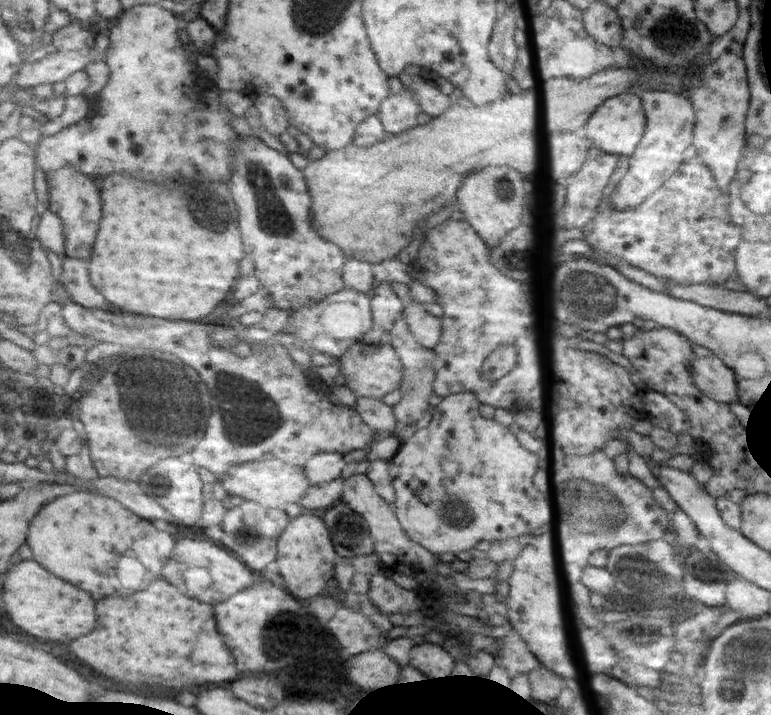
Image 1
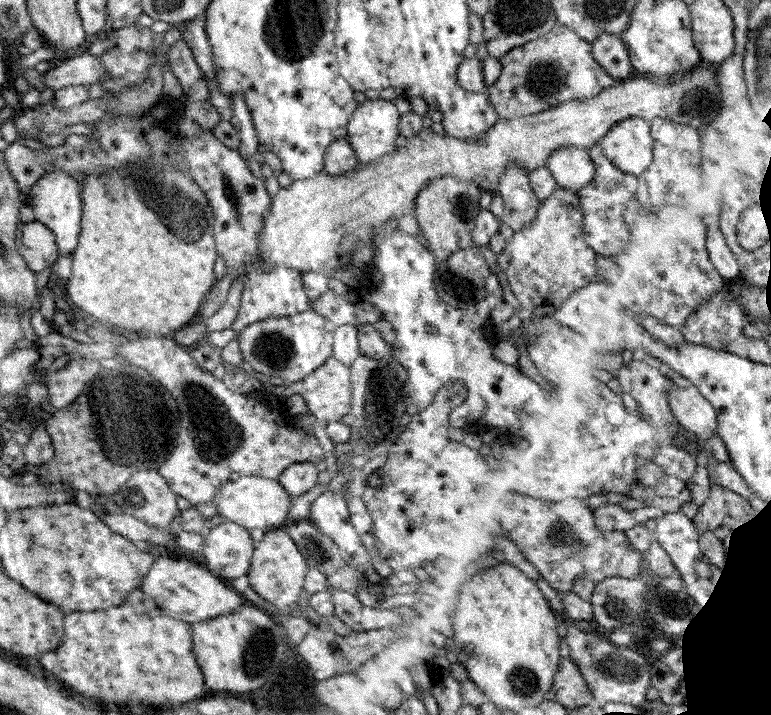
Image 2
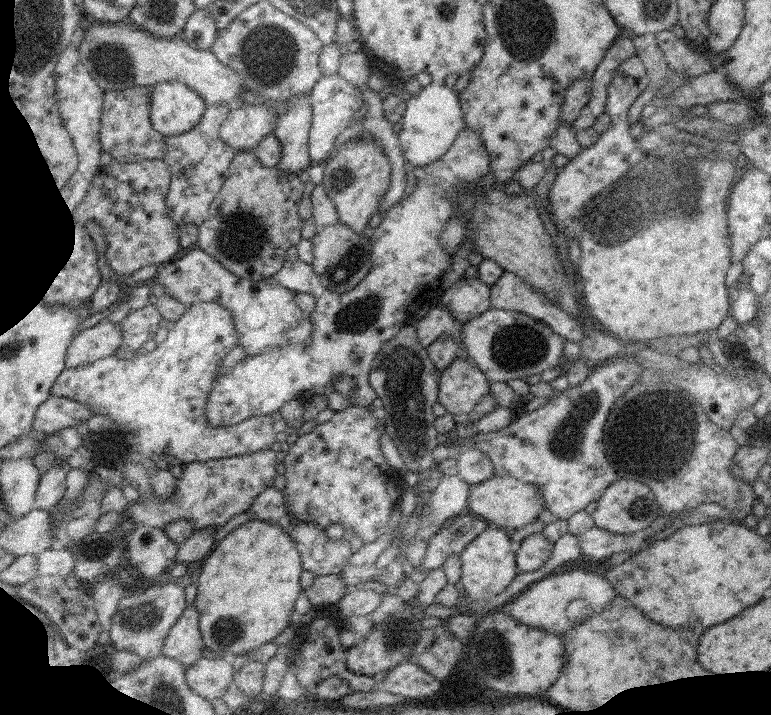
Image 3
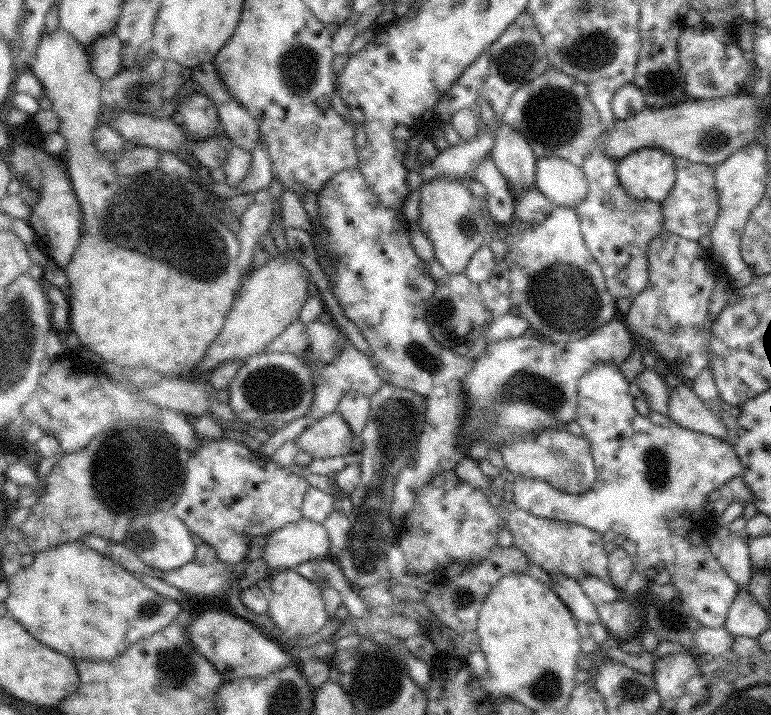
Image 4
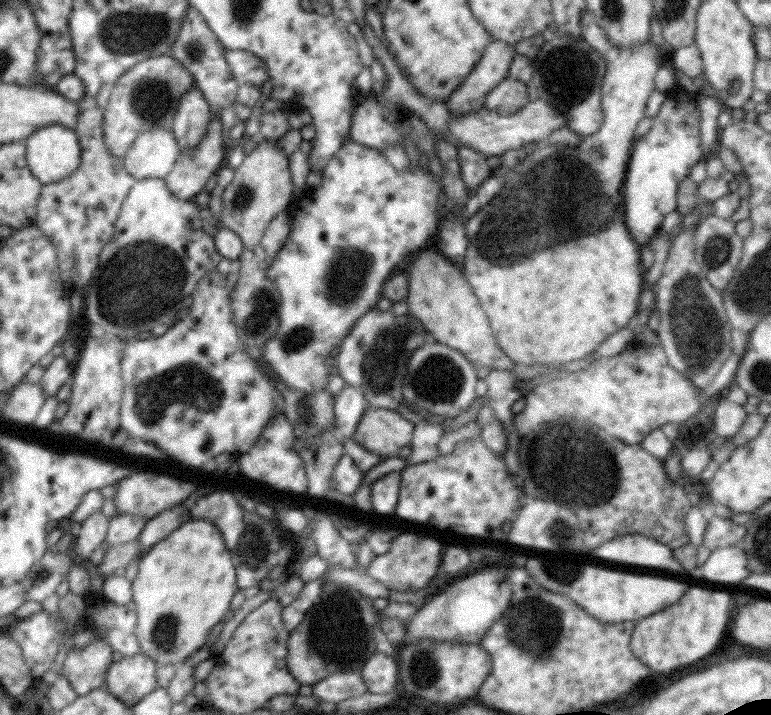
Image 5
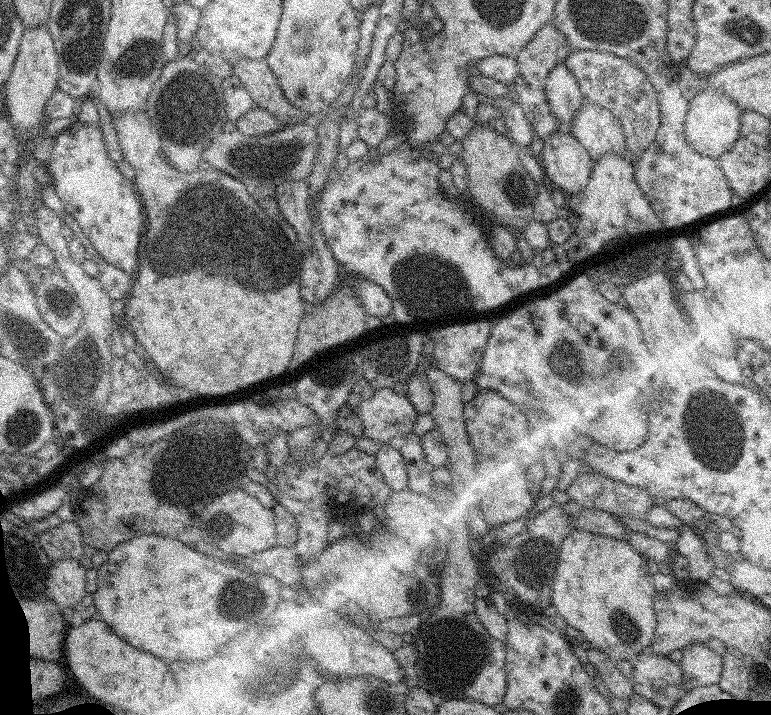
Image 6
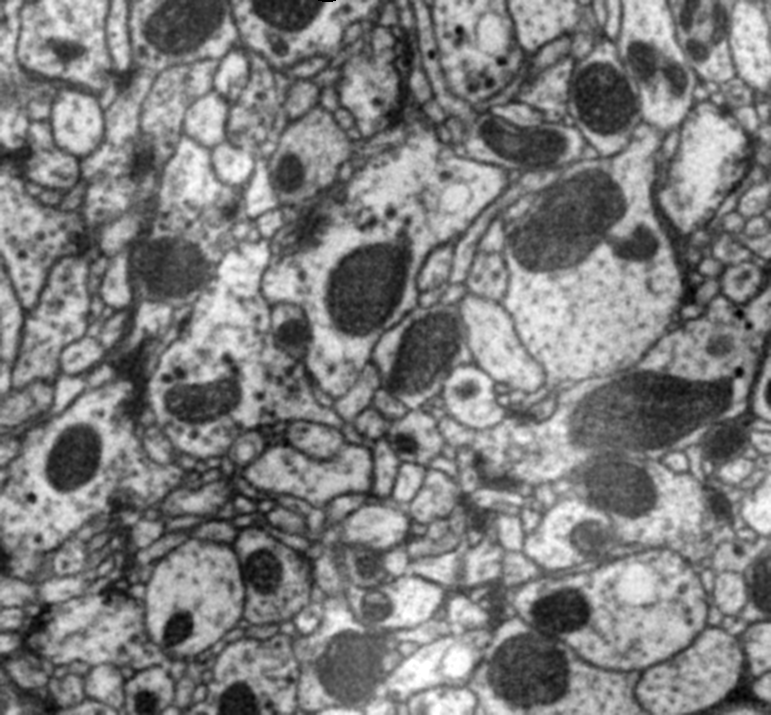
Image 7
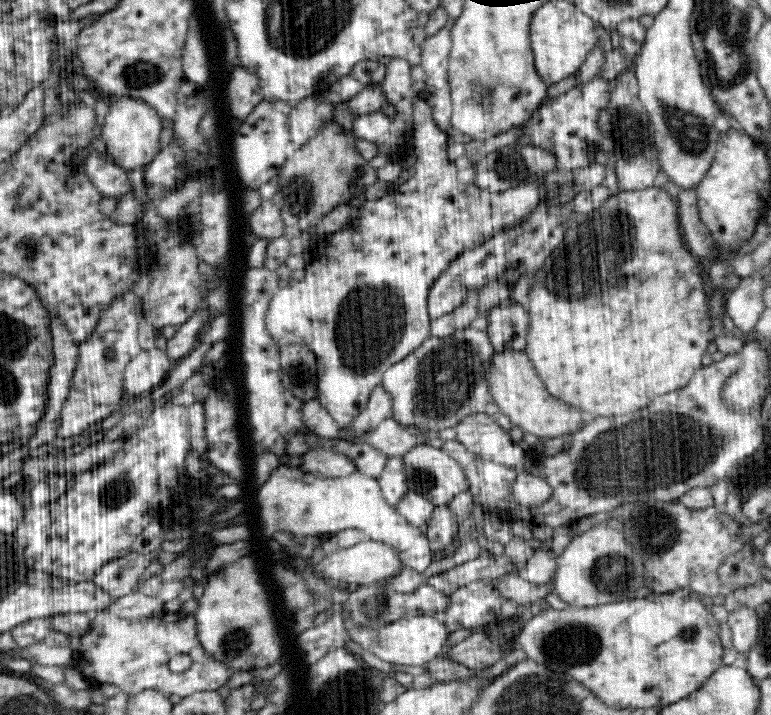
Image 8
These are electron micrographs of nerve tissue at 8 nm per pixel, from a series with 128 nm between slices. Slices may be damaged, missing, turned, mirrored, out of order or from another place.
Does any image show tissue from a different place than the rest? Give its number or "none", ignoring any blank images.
none

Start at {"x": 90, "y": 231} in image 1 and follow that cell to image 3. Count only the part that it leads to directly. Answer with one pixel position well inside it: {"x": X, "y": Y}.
{"x": 752, "y": 207}

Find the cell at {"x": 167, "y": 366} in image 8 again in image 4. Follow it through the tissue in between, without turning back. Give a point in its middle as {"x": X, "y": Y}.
{"x": 685, "y": 410}

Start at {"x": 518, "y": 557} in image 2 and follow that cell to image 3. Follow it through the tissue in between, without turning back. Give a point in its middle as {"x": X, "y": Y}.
{"x": 324, "y": 557}

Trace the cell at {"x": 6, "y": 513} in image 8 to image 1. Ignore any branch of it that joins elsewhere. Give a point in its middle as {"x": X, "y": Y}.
{"x": 766, "y": 520}

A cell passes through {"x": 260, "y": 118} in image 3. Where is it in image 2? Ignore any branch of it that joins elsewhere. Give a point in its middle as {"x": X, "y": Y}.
{"x": 572, "y": 168}

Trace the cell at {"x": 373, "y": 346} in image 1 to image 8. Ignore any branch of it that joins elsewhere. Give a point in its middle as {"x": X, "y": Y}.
{"x": 431, "y": 472}

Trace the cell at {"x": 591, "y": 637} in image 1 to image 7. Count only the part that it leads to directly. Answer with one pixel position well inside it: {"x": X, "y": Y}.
{"x": 148, "y": 693}

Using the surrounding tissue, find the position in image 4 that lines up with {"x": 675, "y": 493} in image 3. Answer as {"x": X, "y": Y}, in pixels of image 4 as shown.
{"x": 111, "y": 522}

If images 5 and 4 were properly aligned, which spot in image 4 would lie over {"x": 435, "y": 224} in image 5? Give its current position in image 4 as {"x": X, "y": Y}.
{"x": 272, "y": 239}

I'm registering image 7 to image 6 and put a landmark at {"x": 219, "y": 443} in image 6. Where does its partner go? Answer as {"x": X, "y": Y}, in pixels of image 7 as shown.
{"x": 580, "y": 457}

